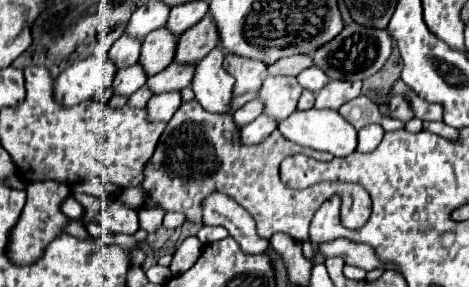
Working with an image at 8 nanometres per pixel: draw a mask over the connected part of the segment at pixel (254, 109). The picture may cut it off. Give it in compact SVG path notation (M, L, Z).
M254 98L254 100L246 102L242 108L238 108L238 110L234 112L234 124L236 124L238 128L242 128L244 124L248 124L248 122L256 120L260 114L262 114L260 98Z

